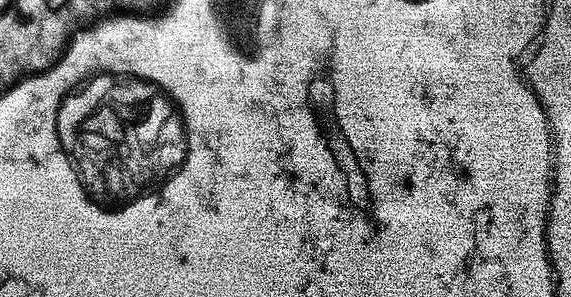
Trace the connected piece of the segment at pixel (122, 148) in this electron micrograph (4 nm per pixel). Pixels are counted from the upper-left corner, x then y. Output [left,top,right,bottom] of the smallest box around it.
[83,100,183,202]

